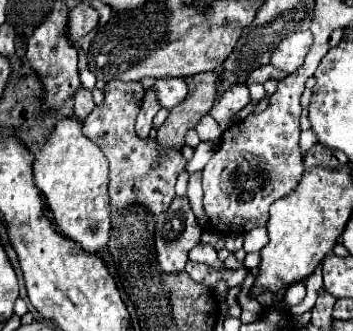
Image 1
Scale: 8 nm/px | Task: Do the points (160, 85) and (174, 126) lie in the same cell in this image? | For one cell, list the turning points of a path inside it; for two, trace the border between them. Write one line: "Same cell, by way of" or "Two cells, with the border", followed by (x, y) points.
Two cells, with the border (170, 110), (174, 109), (177, 105), (179, 105), (179, 103), (182, 103), (185, 100), (185, 97), (187, 96), (188, 85), (185, 81), (185, 78)

